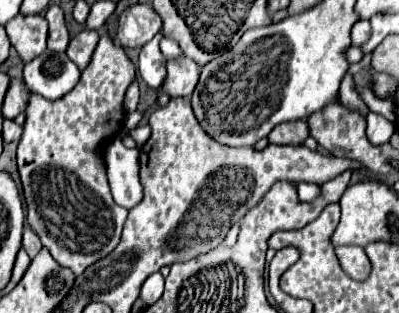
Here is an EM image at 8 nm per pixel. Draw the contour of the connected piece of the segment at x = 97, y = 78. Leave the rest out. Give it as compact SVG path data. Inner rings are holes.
M103 29L101 39L93 51L91 63L81 73L79 83L67 95L63 95L63 99L51 103L41 95L29 93L29 105L25 111L27 121L23 125L23 135L17 147L17 165L19 165L19 175L27 201L27 221L33 227L33 231L39 235L43 247L51 251L53 259L59 265L69 267L75 275L81 275L89 265L109 255L121 239L127 211L113 201L105 175L105 163L95 155L95 149L105 141L111 141L115 133L123 127L125 111L121 105L123 105L125 91L133 81L135 81L133 61L125 55L123 47L119 47L111 39L109 31Z

